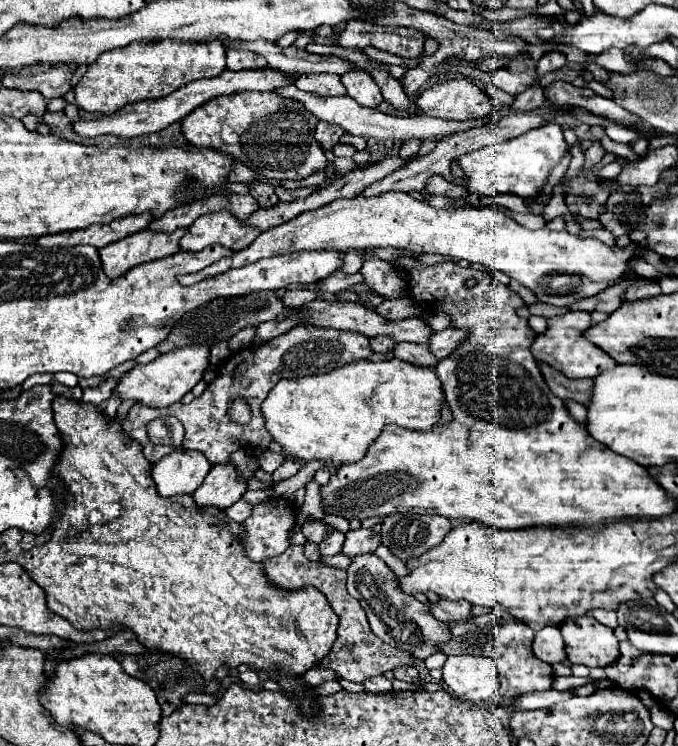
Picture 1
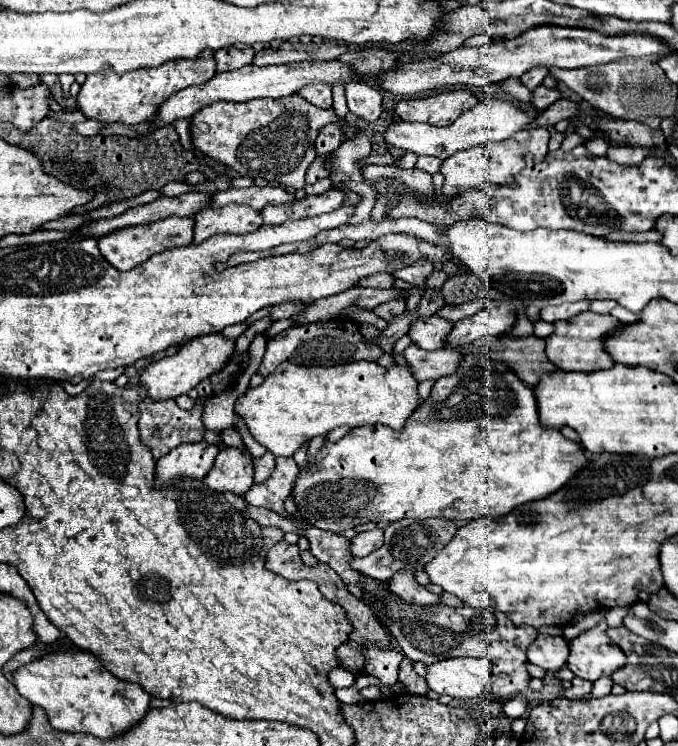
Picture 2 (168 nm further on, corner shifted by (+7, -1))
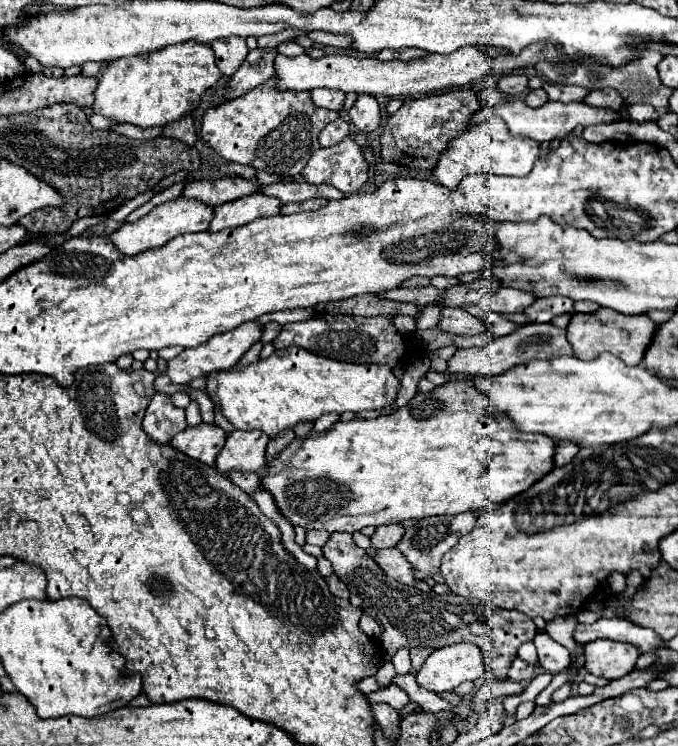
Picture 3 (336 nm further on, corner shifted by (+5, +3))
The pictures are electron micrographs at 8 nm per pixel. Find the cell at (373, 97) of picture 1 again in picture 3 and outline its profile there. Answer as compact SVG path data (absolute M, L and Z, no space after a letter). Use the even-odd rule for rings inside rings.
M360 95L348 115L362 133L372 133L380 125L380 107L372 95Z

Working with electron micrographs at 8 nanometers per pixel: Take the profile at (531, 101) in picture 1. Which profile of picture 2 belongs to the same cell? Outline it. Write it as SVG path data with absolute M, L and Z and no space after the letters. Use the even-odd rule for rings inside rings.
M538 85L538 87L532 89L532 105L534 105L538 111L548 109L556 99L560 99L558 89L548 89L548 87L544 87L544 85Z

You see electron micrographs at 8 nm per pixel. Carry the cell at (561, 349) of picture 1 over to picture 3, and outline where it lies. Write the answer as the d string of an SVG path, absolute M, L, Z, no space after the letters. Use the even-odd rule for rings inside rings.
M598 309L594 313L574 313L572 321L568 325L568 341L574 349L574 355L592 361L592 357L598 357L598 353L612 353L620 357L626 365L638 365L644 357L644 349L650 345L654 333L658 329L658 323L654 323L648 315L622 315L612 309Z

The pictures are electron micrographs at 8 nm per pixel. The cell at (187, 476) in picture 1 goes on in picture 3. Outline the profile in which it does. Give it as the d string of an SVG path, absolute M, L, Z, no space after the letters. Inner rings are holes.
M200 423L196 427L186 427L184 433L178 433L172 439L172 447L186 453L188 457L202 461L206 465L214 465L218 451L224 447L226 433L218 425Z

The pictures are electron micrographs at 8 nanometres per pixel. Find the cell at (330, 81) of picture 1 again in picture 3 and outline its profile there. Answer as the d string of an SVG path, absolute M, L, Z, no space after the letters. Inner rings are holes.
M312 89L310 91L312 101L324 109L332 109L332 111L340 111L344 105L346 95L342 91L332 91L332 89Z

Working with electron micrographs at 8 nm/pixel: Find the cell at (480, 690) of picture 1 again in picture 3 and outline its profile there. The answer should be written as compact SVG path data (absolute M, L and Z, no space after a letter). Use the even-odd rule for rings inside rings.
M458 643L436 649L416 673L416 681L428 691L442 693L452 691L462 681L476 681L484 671L482 651L470 643Z

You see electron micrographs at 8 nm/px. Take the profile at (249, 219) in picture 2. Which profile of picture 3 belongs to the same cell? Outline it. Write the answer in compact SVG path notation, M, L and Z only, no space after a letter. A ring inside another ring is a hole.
M262 193L228 201L224 205L214 207L214 219L210 223L210 231L222 231L226 227L242 227L254 219L278 215L280 207L282 203L276 197L266 197Z

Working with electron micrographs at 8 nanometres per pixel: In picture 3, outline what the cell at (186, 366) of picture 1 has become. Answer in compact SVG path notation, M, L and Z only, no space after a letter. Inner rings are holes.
M250 321L250 325L240 325L238 329L230 331L230 333L220 333L218 337L210 337L210 341L206 341L206 345L198 345L194 349L184 349L178 357L168 361L168 371L166 375L172 379L172 383L176 385L186 385L196 377L204 377L212 371L222 371L222 369L230 369L234 367L240 357L254 345L258 343L262 337L262 325L256 321Z

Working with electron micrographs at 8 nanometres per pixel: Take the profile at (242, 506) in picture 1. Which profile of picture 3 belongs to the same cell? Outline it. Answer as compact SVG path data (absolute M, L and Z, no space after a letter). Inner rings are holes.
M312 529L312 531L308 531L308 533L306 533L306 543L310 543L310 545L318 545L318 547L324 547L324 545L326 545L326 541L328 541L328 537L330 537L330 533Z

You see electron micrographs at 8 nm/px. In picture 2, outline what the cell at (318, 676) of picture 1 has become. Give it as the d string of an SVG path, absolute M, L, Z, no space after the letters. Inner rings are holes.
M336 667L336 669L332 669L332 671L328 673L328 681L338 689L338 687L350 687L350 685L356 681L356 677L354 677L352 673L348 673L346 669Z

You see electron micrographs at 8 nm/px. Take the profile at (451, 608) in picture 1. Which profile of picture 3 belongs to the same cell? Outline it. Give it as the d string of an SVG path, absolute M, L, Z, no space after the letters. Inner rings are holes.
M394 547L392 549L374 549L370 553L370 557L380 565L380 569L388 577L392 577L404 585L412 585L416 581L412 565L406 561L406 557L402 557L402 551L394 549Z

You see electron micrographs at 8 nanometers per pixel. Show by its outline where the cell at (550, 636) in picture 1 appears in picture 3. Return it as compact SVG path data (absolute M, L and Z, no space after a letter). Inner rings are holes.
M540 633L534 637L534 645L538 649L538 659L540 659L540 665L550 671L552 675L554 673L560 673L564 671L568 665L570 665L570 653L566 647L562 647L560 643L556 643L550 635L546 633Z

